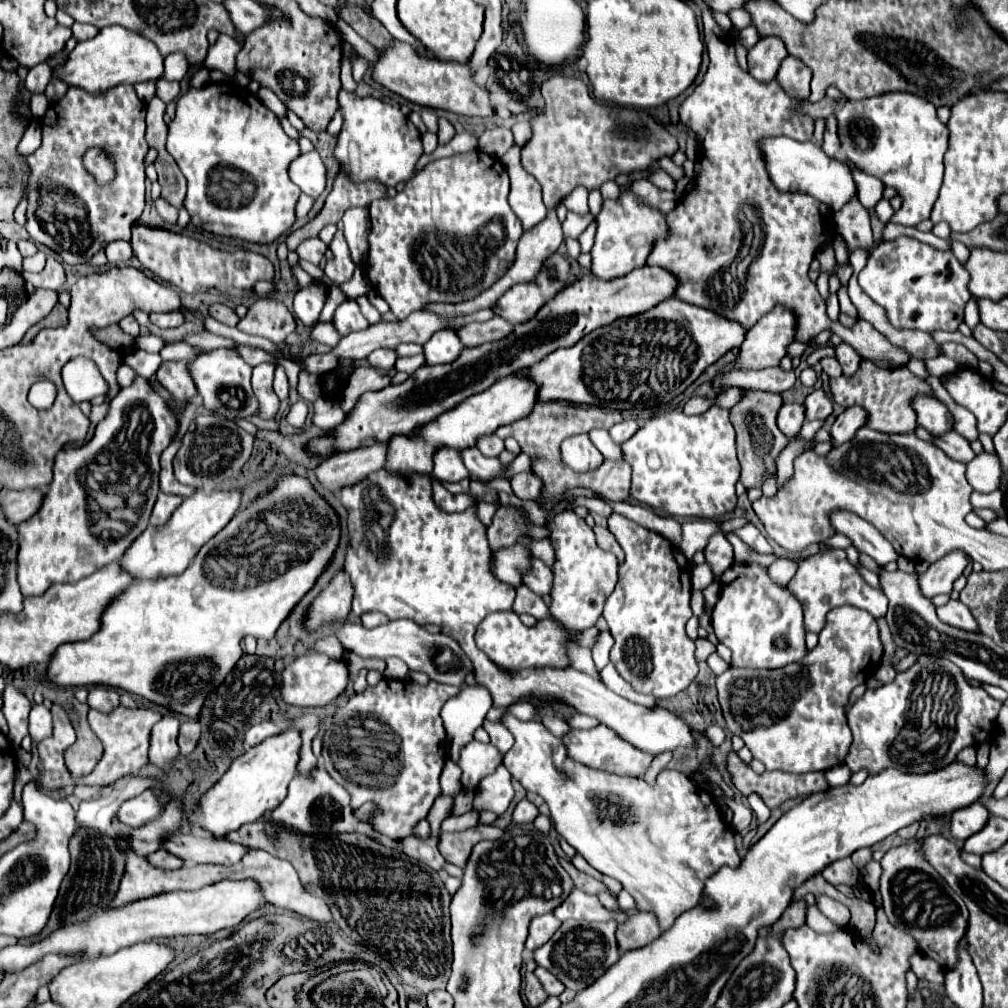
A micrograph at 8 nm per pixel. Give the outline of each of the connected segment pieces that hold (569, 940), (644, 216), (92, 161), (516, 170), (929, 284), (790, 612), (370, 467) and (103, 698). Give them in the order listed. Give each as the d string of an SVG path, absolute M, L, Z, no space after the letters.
M564 921L562 927L554 933L554 937L534 951L534 961L538 967L552 971L566 989L584 991L590 987L608 967L612 967L620 959L620 951L616 945L616 923L586 923L586 921Z
M630 189L622 191L620 199L606 199L596 215L596 237L592 245L592 273L602 279L624 277L636 267L646 265L646 257L660 239L668 239L670 227L666 213L650 207Z
M94 147L94 149L88 149L82 157L82 163L84 163L84 169L92 175L92 179L96 179L98 185L110 185L112 179L116 179L116 165L114 163L108 163L108 157L110 153L104 151L102 147Z
M514 145L502 159L500 159L510 175L512 187L510 187L510 207L516 213L516 217L522 221L524 229L530 229L544 221L548 209L542 203L542 191L540 185L532 175L524 171L520 165L520 147Z
M898 237L874 247L858 283L874 303L884 307L888 321L896 329L956 331L964 321L964 305L970 299L966 289L968 273L950 251L938 251L912 237Z
M734 561L732 567L722 575L722 593L712 611L712 627L720 643L732 651L732 667L752 669L780 669L788 663L800 661L806 655L804 645L804 611L798 599L788 591L786 585L778 585L768 577L768 569L758 563Z
M374 443L370 447L358 447L354 451L344 451L330 457L314 471L330 491L340 491L346 485L362 481L368 473L382 469L386 465L386 453L388 443Z
M94 687L94 689L90 689L88 691L88 705L92 707L92 709L98 709L98 711L102 711L102 713L108 713L108 711L112 711L114 707L118 707L120 703L118 703L118 691L116 689L102 689L102 687Z

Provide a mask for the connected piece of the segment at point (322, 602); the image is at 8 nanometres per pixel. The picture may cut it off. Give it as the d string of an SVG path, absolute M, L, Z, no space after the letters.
M346 571L338 573L336 579L324 589L324 593L312 603L308 627L316 629L326 621L344 621L350 613L352 585Z

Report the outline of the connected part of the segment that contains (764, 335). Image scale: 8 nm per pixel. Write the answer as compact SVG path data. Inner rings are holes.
M776 305L766 313L746 335L746 341L740 347L740 359L732 365L722 367L718 373L730 369L766 369L780 363L786 355L788 345L796 335L796 315L784 305Z

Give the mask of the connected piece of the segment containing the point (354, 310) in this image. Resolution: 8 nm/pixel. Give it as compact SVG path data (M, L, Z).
M346 299L332 317L332 325L336 327L336 331L344 337L352 331L362 331L368 327L368 321L364 319L364 315L360 313L360 307L354 299Z

